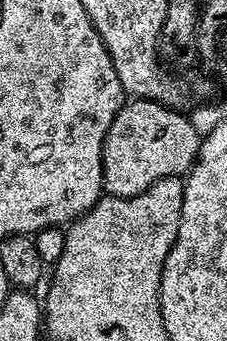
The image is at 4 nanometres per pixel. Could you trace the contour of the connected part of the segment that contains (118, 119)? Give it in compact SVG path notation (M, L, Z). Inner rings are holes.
M137 97L131 98L129 101L123 102L122 108L116 113L116 117L112 121L112 125L108 129L108 133L104 137L102 142L102 186L105 194L107 195L119 195L120 197L132 197L133 195L139 195L148 190L152 184L156 181L160 181L164 177L169 175L176 175L179 177L185 176L189 172L190 168L194 166L194 162L198 159L198 150L202 144L202 135L192 125L189 114L183 113L181 115L178 109L165 103L158 102L157 99L140 99Z

